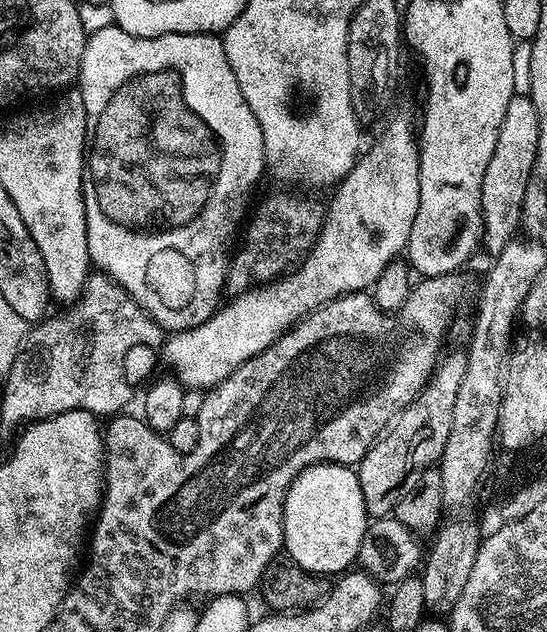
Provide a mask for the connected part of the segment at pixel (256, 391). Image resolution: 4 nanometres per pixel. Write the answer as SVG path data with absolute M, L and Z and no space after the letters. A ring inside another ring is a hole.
M455 274L439 275L433 279L421 278L406 297L406 305L393 317L379 311L371 294L368 293L342 295L339 299L323 303L317 311L311 311L296 326L285 331L262 353L238 365L238 369L234 369L230 377L223 379L205 394L202 409L195 416L198 421L198 445L194 445L194 449L190 449L190 453L185 455L175 451L167 438L154 428L148 427L143 418L135 419L134 416L128 415L129 413L117 413L111 416L107 420L108 427L106 423L102 431L104 441L102 498L94 526L90 531L90 546L87 548L86 562L82 570L90 571L91 566L92 571L96 571L96 579L100 579L104 587L108 587L108 583L112 583L112 575L108 575L108 571L116 571L116 567L96 567L96 563L112 563L112 559L120 559L120 563L124 563L124 559L128 559L132 567L120 567L116 583L120 583L120 579L128 579L124 571L132 571L132 579L140 579L140 583L200 583L198 601L216 599L219 595L244 597L247 596L247 591L252 591L255 587L257 590L273 566L272 558L278 553L281 554L284 546L284 502L294 480L315 463L359 464L360 458L372 448L381 432L391 424L402 409L406 409L406 405L410 405L410 401L414 401L414 397L418 397L418 393L428 383L428 378L440 355L438 347L448 318L452 315L452 306L456 303L456 278ZM152 567L156 567L156 575L160 575L160 579L152 579Z

